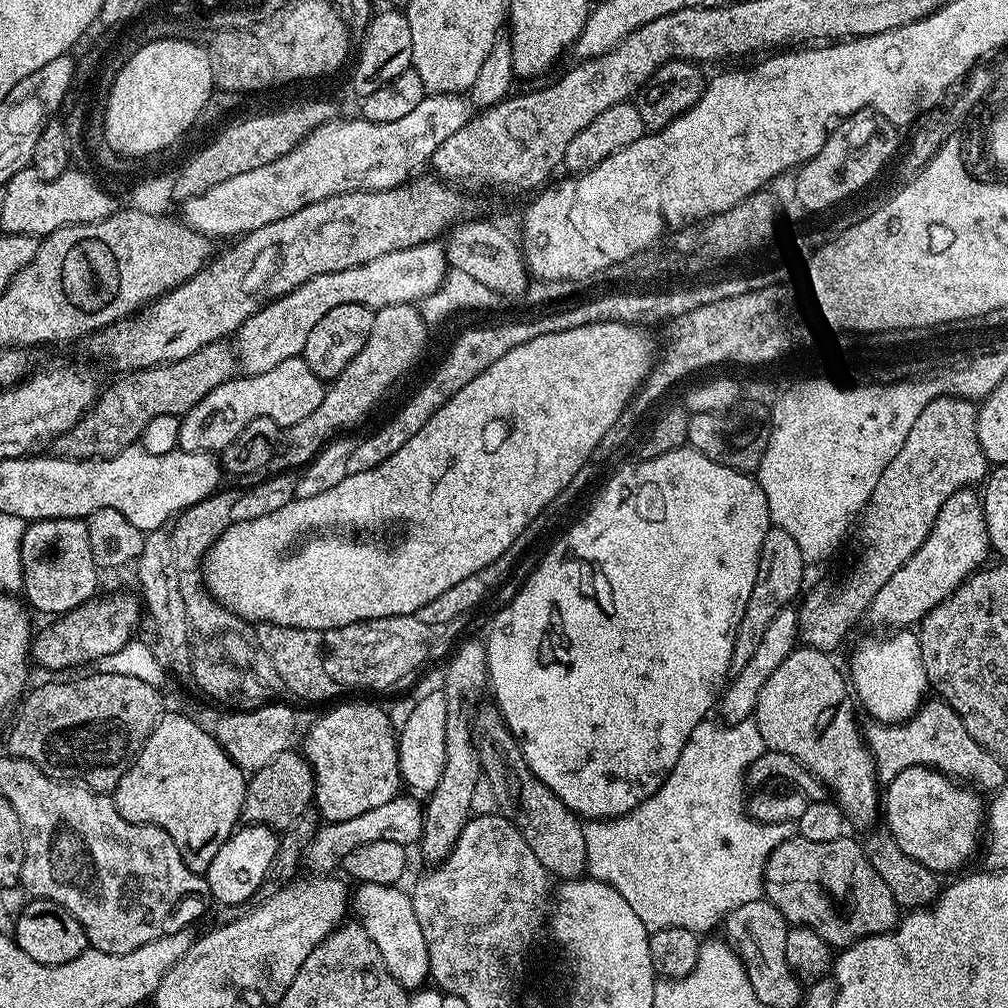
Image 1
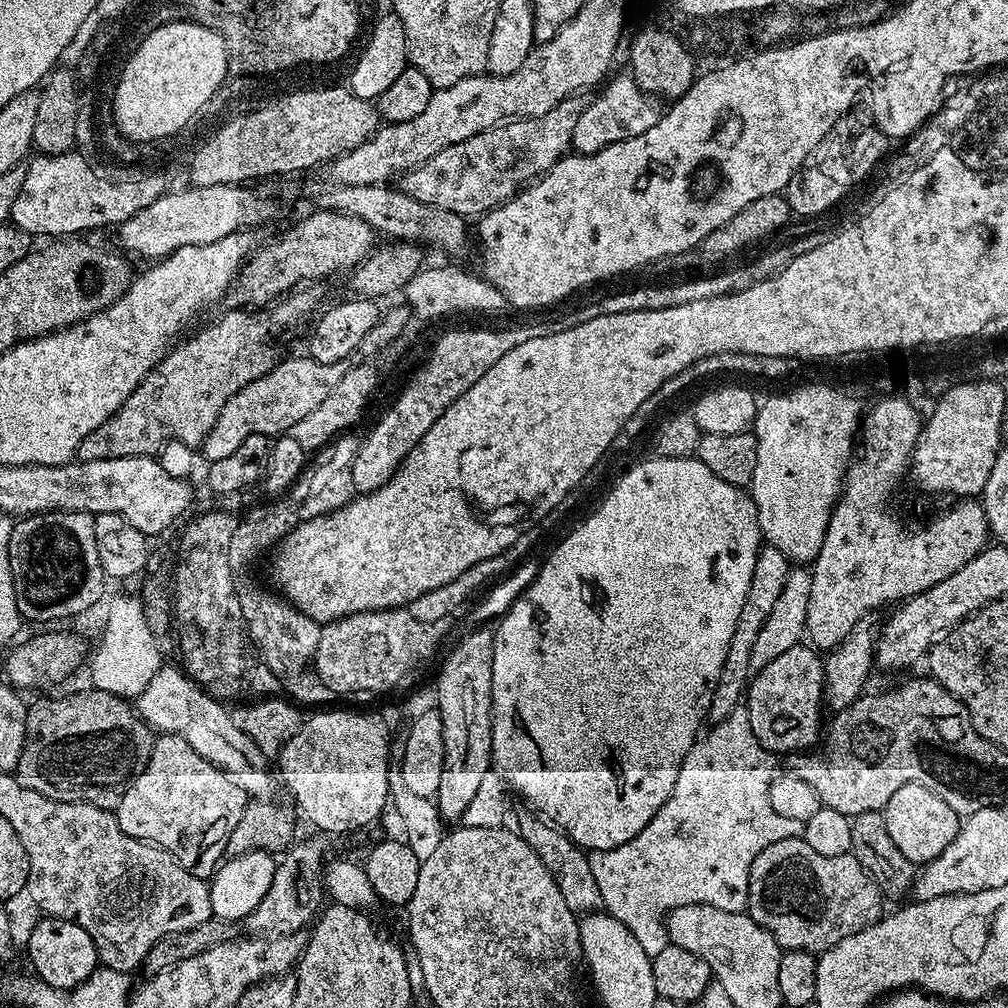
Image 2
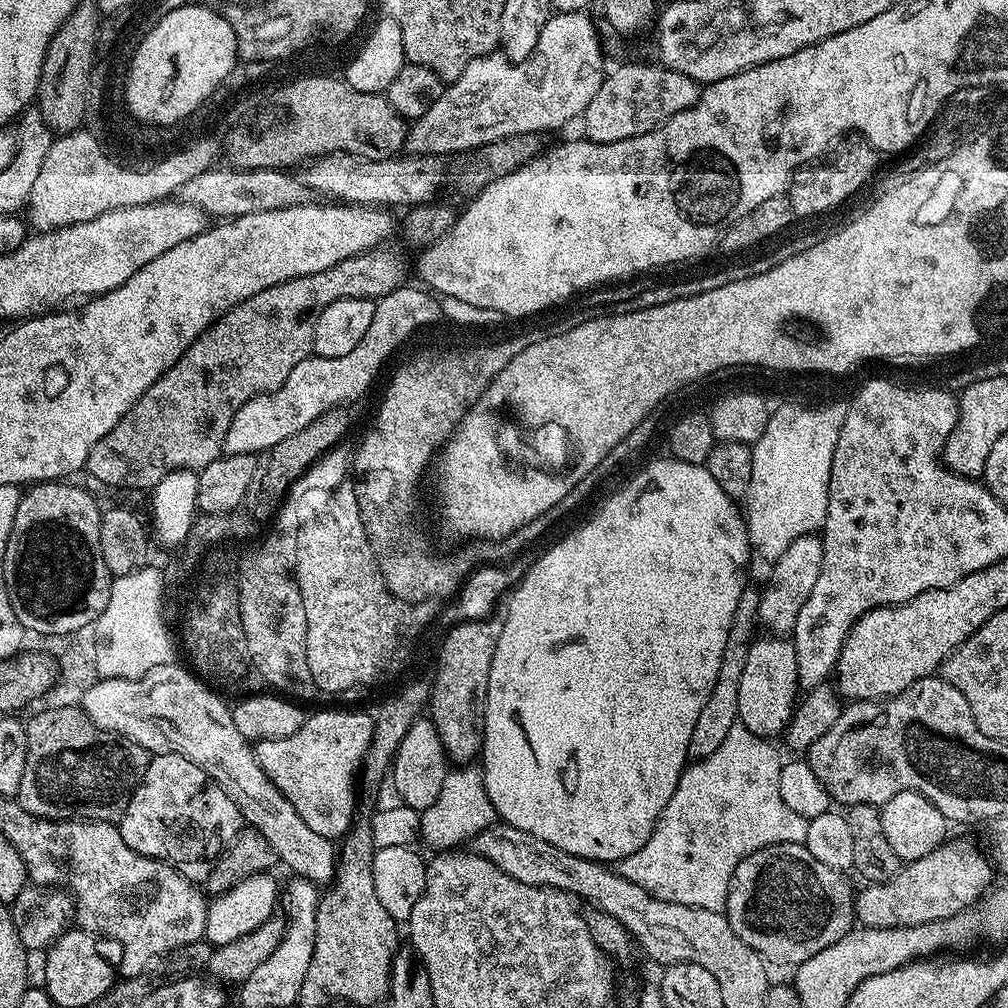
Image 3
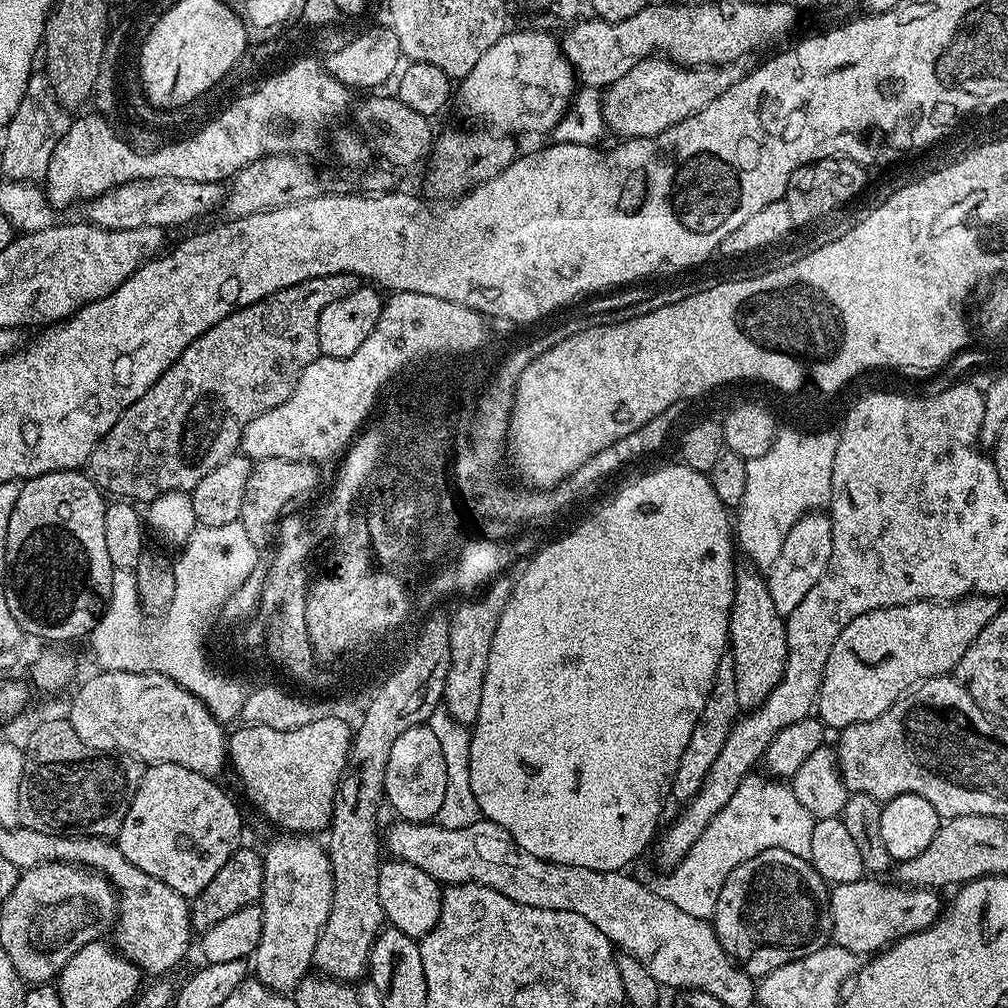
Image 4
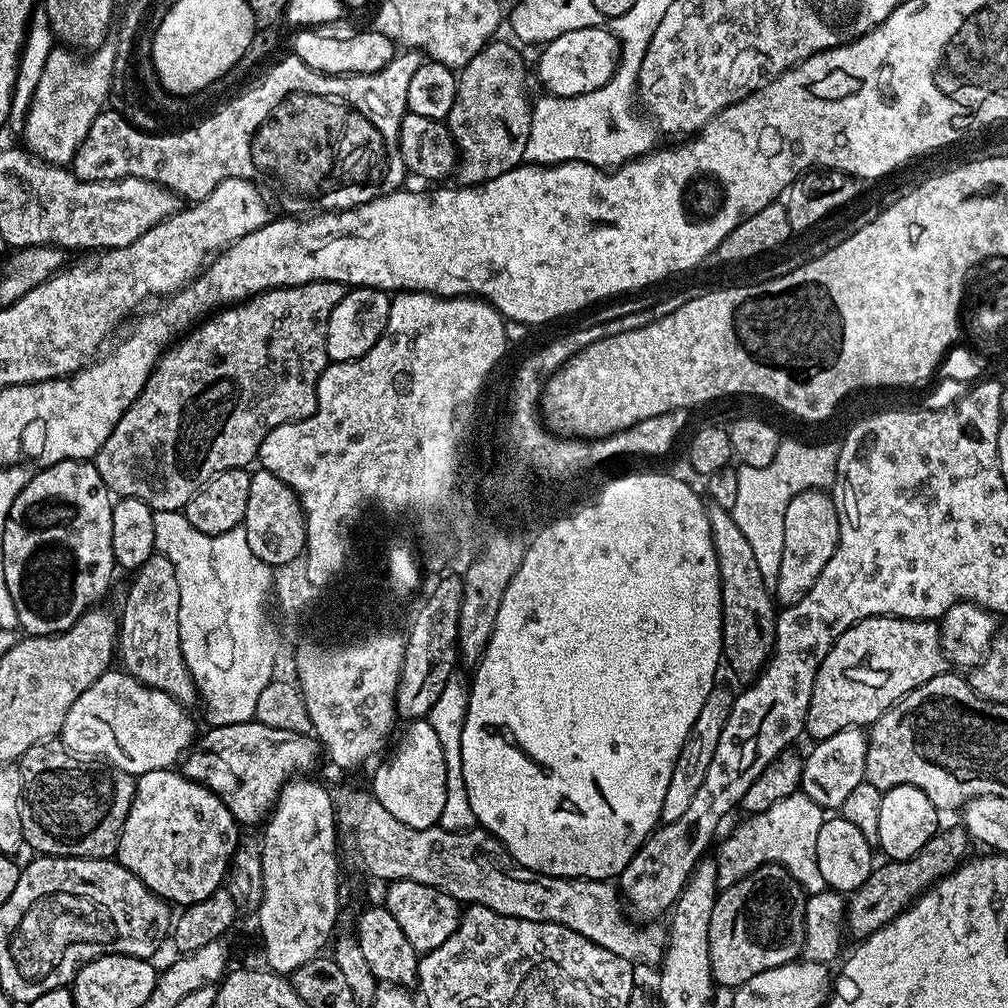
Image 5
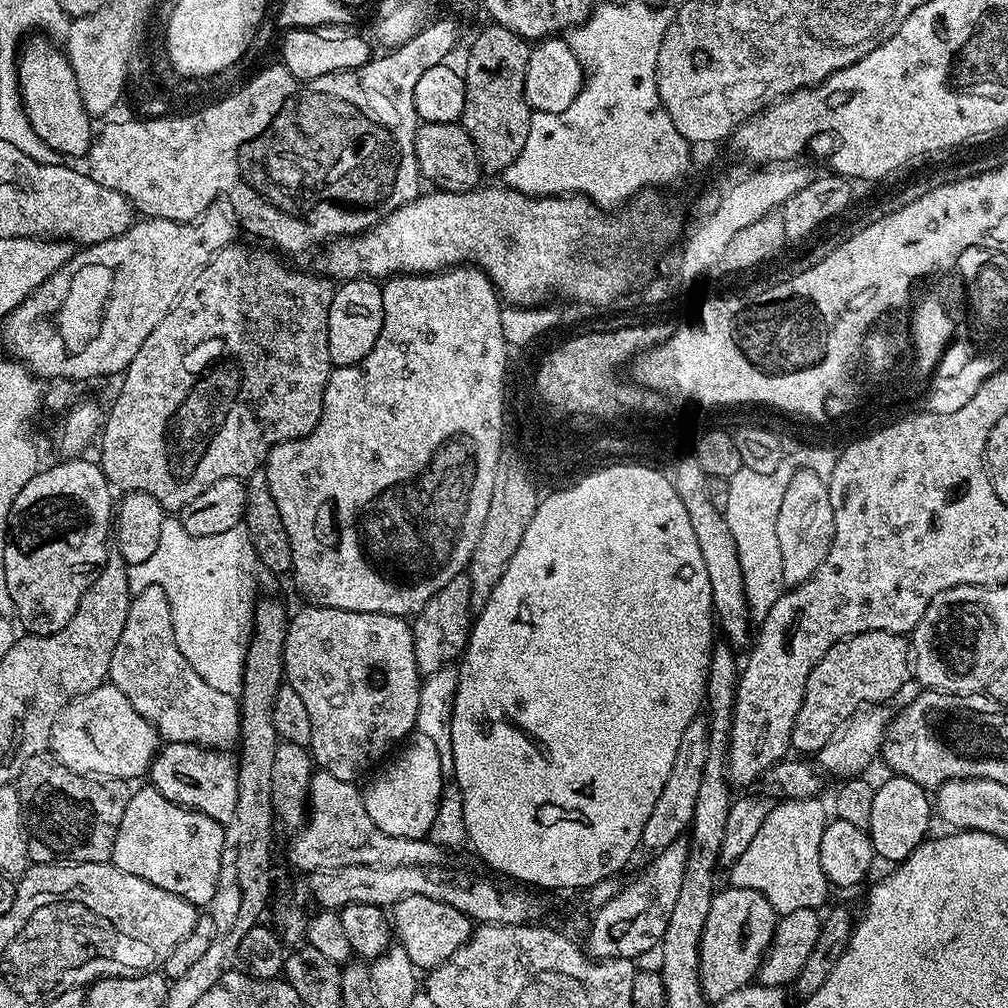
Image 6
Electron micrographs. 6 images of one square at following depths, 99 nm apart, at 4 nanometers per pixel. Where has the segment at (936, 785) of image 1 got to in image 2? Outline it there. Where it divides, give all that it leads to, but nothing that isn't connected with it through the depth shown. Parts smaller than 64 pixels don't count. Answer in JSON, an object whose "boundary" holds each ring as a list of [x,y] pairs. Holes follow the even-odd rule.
{"boundary":[[[917,784],[902,786],[902,790],[890,798],[882,811],[886,818],[886,830],[890,838],[894,838],[894,846],[898,846],[898,850],[902,850],[902,854],[906,854],[906,858],[910,858],[910,862],[917,866],[926,865],[938,858],[954,842],[962,825],[962,817],[950,806],[946,806],[938,794]]]}

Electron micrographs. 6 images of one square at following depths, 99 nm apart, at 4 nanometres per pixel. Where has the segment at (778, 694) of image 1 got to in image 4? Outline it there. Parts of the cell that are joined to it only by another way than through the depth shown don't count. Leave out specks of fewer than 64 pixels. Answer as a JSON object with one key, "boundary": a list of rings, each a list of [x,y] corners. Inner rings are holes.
{"boundary":[[[740,566],[736,570],[728,638],[730,655],[734,658],[738,706],[742,710],[756,710],[760,707],[760,701],[765,700],[770,690],[774,690],[774,686],[778,686],[778,682],[784,676],[788,657],[788,625],[785,617],[780,616],[778,610],[774,610],[767,579],[755,567],[747,567]]]}

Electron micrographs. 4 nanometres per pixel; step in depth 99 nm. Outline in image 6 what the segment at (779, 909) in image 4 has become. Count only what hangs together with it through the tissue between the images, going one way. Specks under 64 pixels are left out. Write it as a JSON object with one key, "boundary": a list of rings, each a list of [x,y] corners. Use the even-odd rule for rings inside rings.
{"boundary":[[[725,887],[717,891],[716,897],[710,902],[710,914],[706,914],[706,926],[700,939],[700,985],[705,997],[715,1002],[726,998],[726,994],[734,994],[734,990],[746,988],[753,983],[759,973],[760,963],[772,945],[772,936],[776,933],[778,914],[772,909],[770,902],[763,893],[754,888]]]}

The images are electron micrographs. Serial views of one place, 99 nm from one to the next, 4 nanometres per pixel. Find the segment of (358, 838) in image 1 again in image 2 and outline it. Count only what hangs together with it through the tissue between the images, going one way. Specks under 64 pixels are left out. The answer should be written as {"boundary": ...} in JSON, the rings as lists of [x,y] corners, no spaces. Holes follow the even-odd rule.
{"boundary":[[[293,843],[279,857],[274,870],[274,882],[270,882],[270,890],[266,890],[266,898],[262,898],[262,902],[258,902],[256,909],[249,914],[246,928],[248,927],[252,931],[249,933],[252,934],[299,933],[315,921],[325,900],[319,850],[312,844]]]}

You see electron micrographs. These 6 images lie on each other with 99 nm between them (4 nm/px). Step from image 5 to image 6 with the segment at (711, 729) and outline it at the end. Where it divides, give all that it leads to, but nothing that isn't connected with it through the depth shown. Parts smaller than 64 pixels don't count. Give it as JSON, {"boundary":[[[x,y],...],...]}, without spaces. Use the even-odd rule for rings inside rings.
{"boundary":[[[697,718],[690,722],[690,726],[686,726],[686,734],[682,734],[682,743],[678,745],[678,754],[674,758],[670,778],[666,778],[666,786],[662,786],[662,794],[658,794],[658,802],[654,802],[654,811],[642,830],[640,842],[645,849],[648,847],[659,850],[670,846],[691,829],[694,806],[698,803],[698,790],[702,786],[702,774],[706,770],[707,753],[708,721]]]}

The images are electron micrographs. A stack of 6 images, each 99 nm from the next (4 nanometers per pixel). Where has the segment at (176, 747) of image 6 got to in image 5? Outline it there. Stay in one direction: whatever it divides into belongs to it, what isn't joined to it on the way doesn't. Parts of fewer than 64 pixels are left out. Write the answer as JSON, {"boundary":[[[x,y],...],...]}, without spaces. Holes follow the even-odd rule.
{"boundary":[[[254,718],[234,726],[212,726],[207,730],[209,732],[205,736],[203,733],[183,757],[182,771],[185,776],[204,784],[215,796],[222,798],[230,814],[234,814],[236,823],[241,826],[256,823],[259,825],[267,821],[276,806],[276,800],[280,797],[284,783],[301,774],[311,773],[308,771],[315,766],[316,755],[319,757],[322,752],[319,743],[309,733],[274,730],[274,726],[260,724]]]}

